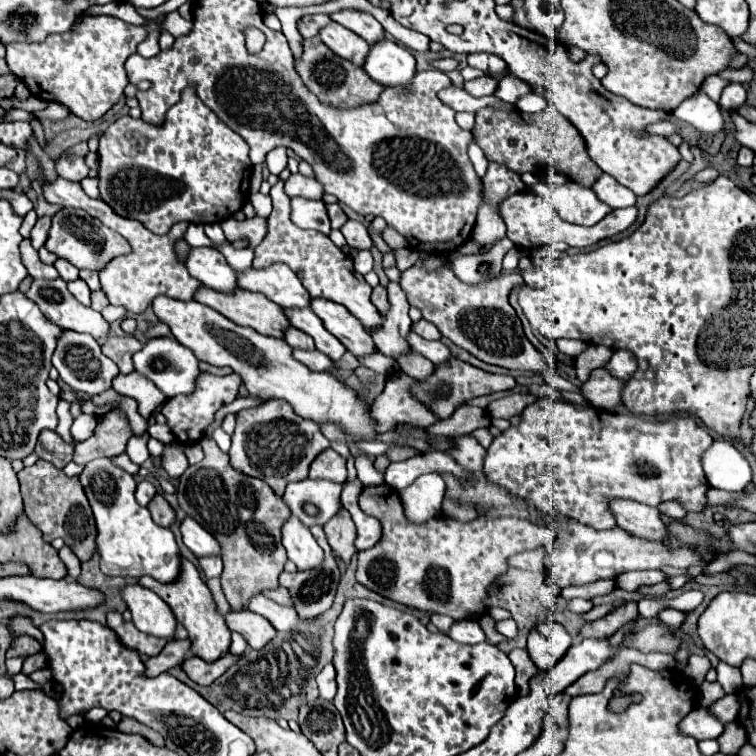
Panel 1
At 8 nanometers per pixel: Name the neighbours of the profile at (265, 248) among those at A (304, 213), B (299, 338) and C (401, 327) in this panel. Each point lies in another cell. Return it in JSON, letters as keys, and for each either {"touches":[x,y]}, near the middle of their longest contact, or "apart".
{"A":{"touches":[301,227]},"B":"apart","C":{"touches":[380,326]}}

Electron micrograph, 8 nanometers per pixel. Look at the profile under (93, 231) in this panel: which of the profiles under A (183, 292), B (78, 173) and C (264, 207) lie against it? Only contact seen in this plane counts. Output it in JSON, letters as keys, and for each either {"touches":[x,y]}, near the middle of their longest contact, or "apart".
{"A":{"touches":[105,226]},"B":"apart","C":"apart"}

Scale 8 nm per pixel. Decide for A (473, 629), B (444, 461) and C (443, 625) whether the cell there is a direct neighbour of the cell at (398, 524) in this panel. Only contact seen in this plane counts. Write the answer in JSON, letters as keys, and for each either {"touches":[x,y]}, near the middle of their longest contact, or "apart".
{"A":{"touches":[466,619]},"B":{"touches":[390,486]},"C":{"touches":[444,614]}}

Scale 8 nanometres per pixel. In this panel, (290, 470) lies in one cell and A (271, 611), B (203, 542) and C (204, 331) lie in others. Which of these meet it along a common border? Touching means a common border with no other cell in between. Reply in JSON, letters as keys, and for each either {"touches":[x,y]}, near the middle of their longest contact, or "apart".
{"A":"apart","B":"apart","C":{"touches":[294,410]}}

